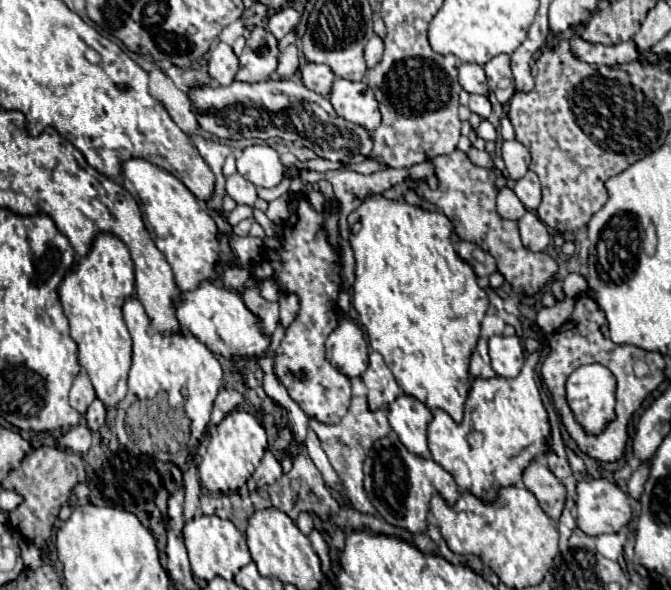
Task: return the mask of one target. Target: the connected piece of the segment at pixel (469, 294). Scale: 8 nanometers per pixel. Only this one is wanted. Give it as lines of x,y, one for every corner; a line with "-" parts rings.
369,196
349,216
349,224
361,222
361,230
351,234
355,252
355,284
353,306
367,330
369,344
379,352
391,368
397,384
407,396
417,398
429,410
445,410
455,422
463,418
463,406
471,390
469,358
481,338
481,320
489,308
489,298
477,284
473,268
463,262
451,244
451,222
441,212
425,212
407,202
387,200
383,196

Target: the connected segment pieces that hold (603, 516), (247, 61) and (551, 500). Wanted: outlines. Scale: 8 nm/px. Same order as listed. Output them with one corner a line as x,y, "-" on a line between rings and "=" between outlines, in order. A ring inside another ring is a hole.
593,478
577,484
577,524
589,536
619,532
631,520
629,498
613,482
=
253,28
247,46
239,56
239,72
235,80
261,82
267,80
279,64
279,42
265,28
=
533,460
523,472
523,484
537,498
543,512
557,522
565,506
565,486
553,476
553,472
545,464

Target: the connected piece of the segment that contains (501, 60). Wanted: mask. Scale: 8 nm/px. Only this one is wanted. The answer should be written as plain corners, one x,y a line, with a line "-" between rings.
499,54
499,56
491,58
483,68
487,72
487,82
489,82
491,90
497,88
497,82
501,78
511,78
511,66
509,66
509,56
507,54

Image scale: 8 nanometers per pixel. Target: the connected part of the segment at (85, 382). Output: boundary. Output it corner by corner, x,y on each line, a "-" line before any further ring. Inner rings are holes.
79,372
79,376
73,382
71,394
69,394
69,402
77,412
83,414
93,400
95,400
93,384
91,384
91,380
89,380
89,376
85,372

